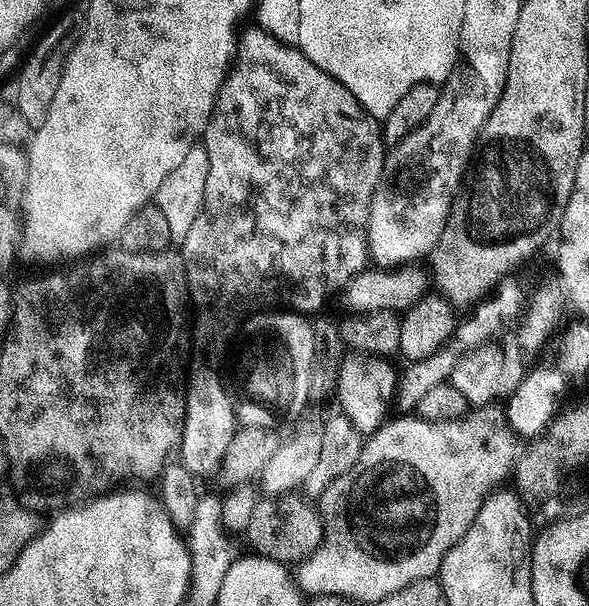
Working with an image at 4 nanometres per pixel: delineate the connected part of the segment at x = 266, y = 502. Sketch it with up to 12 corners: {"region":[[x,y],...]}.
{"region":[[292,493],[258,498],[244,536],[293,565],[317,549],[318,510]]}

